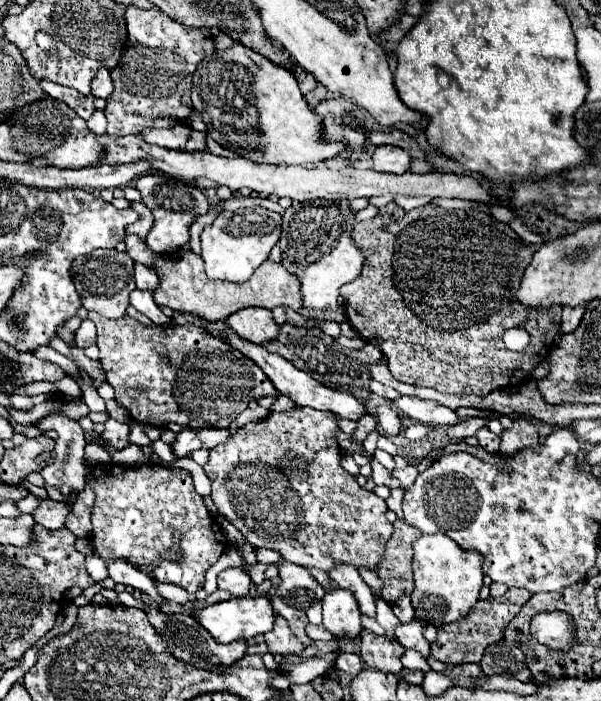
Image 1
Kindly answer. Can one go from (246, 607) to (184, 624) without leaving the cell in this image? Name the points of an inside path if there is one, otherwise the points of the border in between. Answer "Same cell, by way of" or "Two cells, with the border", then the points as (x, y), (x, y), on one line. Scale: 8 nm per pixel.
Two cells, with the border (192, 615), (218, 643), (230, 644), (240, 639), (246, 640)

